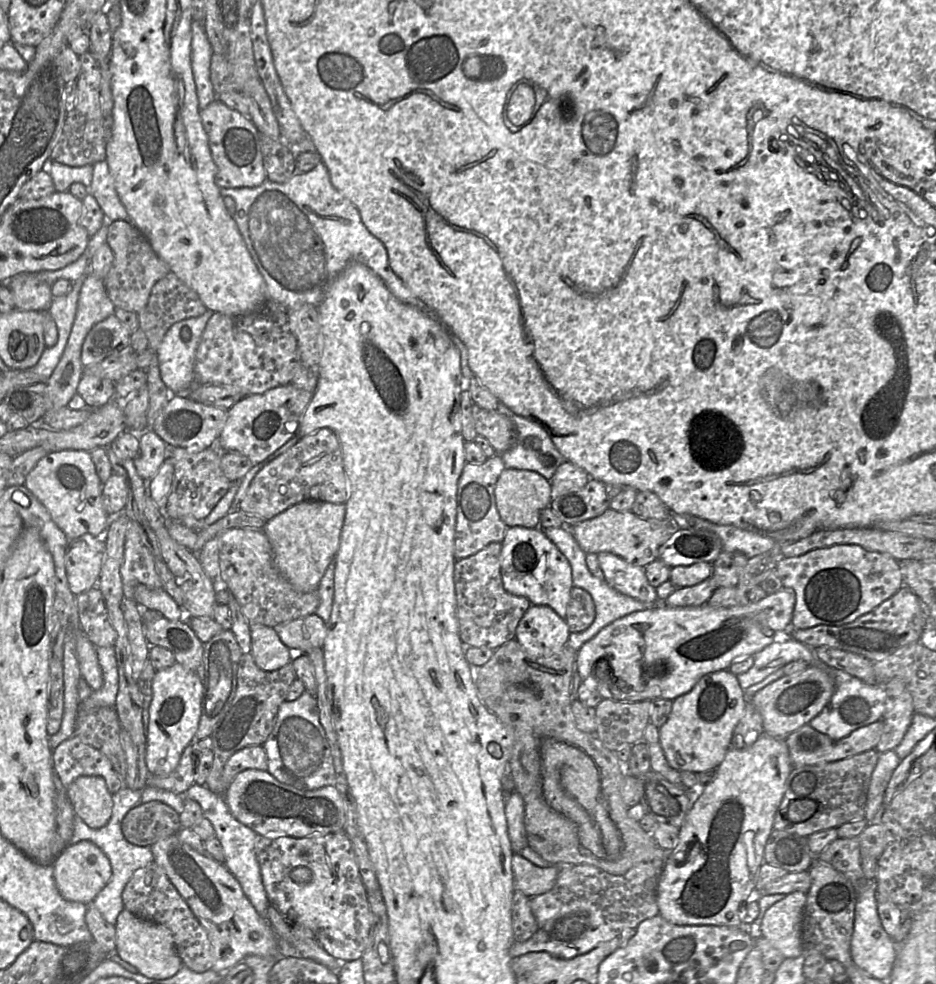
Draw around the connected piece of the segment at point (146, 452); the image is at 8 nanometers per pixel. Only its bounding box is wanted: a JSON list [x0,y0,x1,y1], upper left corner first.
[133,430,168,481]

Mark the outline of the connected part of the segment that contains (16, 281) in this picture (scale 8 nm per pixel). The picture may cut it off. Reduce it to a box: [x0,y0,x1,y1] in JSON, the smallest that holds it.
[6,273,53,312]

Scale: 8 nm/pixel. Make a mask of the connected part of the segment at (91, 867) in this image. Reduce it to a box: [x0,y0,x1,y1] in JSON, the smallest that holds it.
[53,840,112,905]

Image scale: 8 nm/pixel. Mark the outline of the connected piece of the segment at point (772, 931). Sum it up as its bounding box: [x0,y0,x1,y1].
[761,891,807,959]

